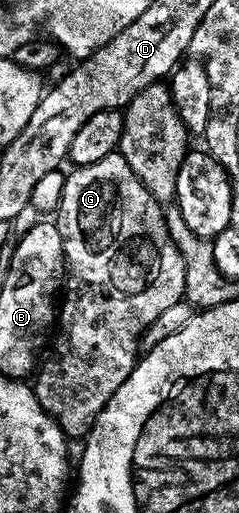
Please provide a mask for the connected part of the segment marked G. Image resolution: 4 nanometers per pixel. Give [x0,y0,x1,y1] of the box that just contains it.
[34,151,186,439]

